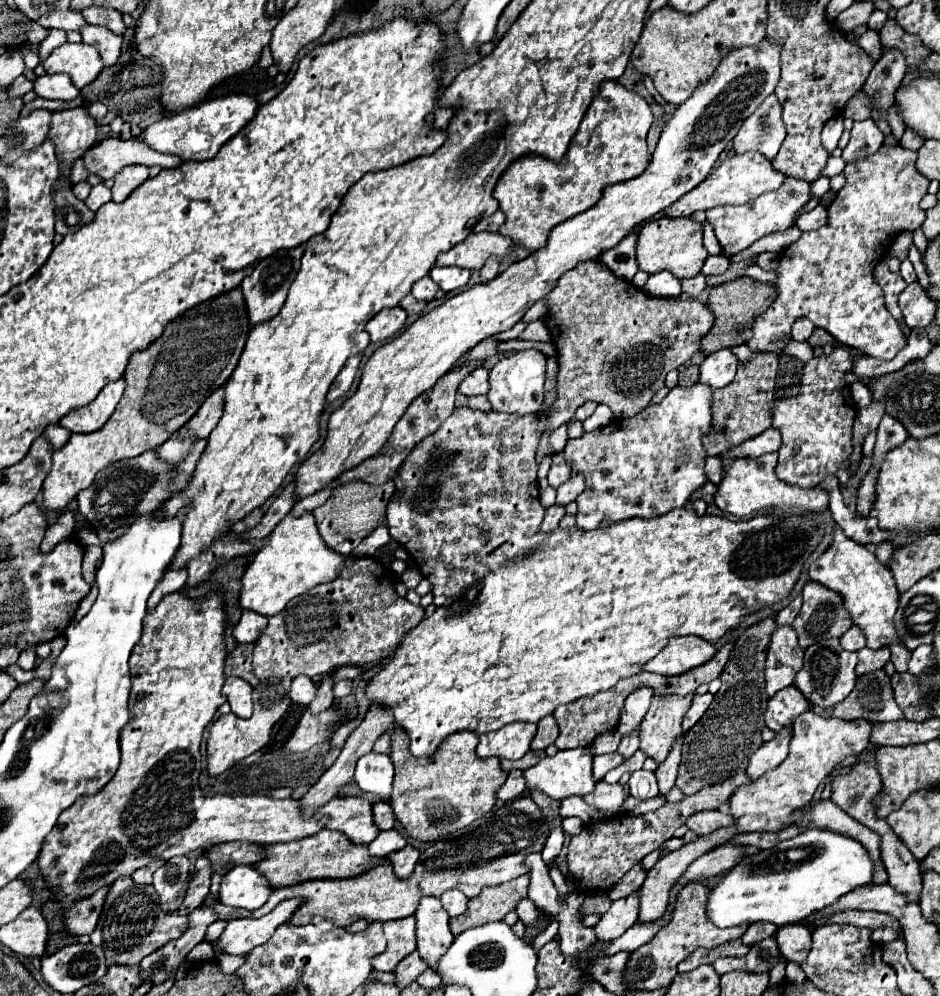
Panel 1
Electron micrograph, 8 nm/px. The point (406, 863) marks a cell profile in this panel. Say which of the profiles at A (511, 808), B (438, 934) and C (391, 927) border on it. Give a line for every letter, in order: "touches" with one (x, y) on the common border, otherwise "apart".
A: touches (408, 875)
B: apart
C: apart

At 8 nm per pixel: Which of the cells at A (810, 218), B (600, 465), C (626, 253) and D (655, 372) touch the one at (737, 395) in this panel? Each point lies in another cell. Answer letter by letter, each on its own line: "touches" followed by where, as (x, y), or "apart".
A: apart
B: touches (711, 425)
C: apart
D: apart

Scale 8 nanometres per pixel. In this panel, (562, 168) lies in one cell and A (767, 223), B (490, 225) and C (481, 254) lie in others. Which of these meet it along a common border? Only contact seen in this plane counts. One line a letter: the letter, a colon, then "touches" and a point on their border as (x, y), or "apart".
A: apart
B: touches (504, 219)
C: touches (508, 237)

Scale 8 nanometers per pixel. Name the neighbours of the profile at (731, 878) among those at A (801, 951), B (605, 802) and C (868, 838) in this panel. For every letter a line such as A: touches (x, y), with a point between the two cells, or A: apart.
A: touches (792, 923)
B: apart
C: touches (852, 838)

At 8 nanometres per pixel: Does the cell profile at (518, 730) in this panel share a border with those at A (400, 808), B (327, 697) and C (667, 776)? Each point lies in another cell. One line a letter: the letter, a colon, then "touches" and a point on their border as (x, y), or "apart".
A: touches (483, 757)
B: apart
C: apart

